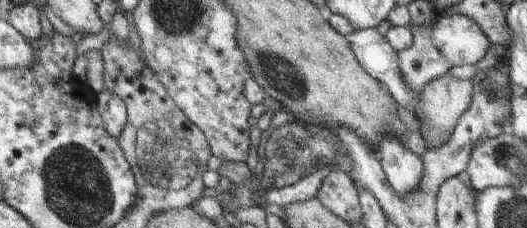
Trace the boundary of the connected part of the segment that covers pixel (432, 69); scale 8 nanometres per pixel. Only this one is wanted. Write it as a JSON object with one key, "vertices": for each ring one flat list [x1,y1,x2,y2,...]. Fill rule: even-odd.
{"vertices":[[409,24,413,36,410,48,398,52,400,74,412,90,421,88,432,78,442,76,452,68,430,40,430,24]]}

